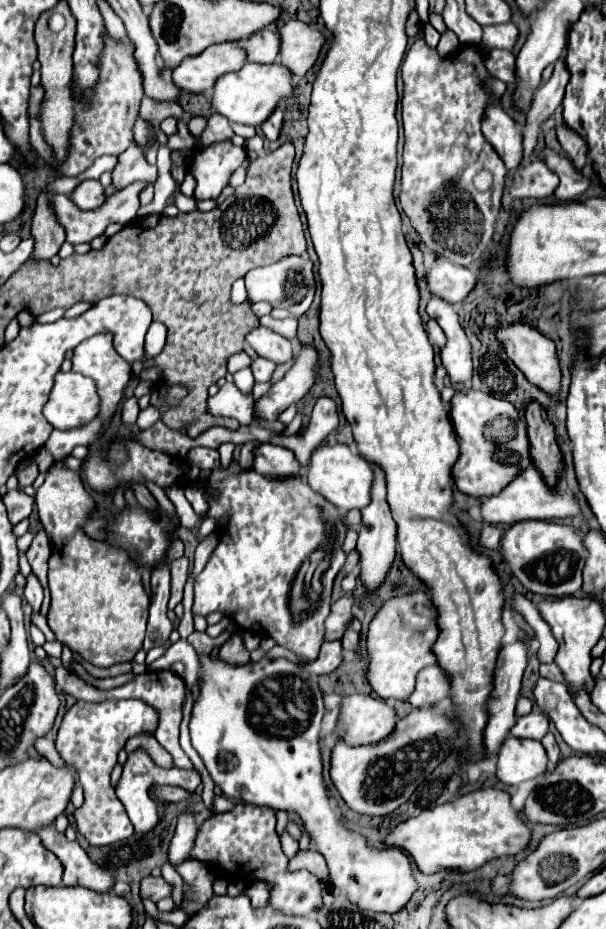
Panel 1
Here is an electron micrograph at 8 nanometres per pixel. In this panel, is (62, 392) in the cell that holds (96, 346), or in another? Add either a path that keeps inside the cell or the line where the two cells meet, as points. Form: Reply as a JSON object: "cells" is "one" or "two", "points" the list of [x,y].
{"cells":"two","points":[[71,371],[77,372],[78,374],[82,374],[82,376],[87,376],[88,378],[94,380],[97,386],[99,399],[103,400],[103,404]]}

